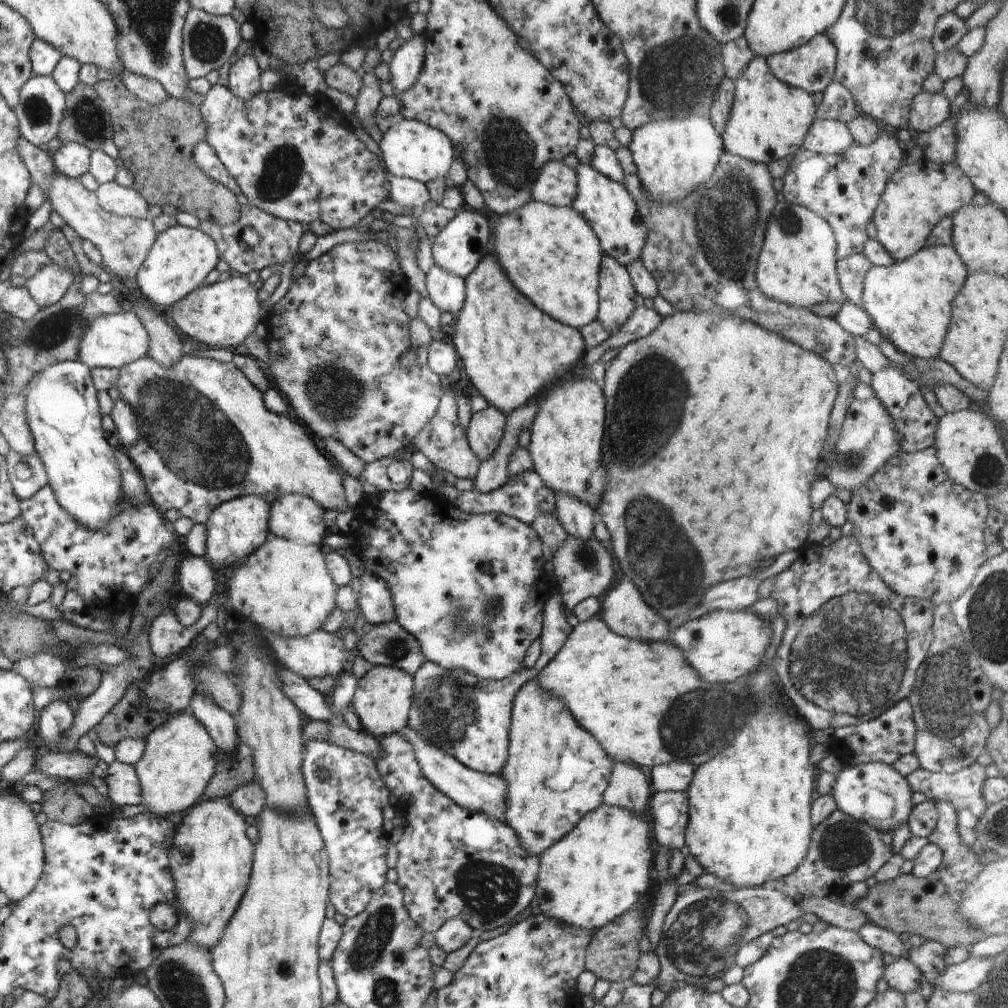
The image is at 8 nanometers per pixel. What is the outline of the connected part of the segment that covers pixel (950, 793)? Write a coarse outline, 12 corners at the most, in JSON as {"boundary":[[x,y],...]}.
{"boundary":[[977,762],[953,773],[918,768],[907,776],[913,792],[950,803],[962,818],[979,819],[985,767]]}

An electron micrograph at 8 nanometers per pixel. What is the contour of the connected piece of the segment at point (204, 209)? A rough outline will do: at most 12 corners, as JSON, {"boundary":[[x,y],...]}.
{"boundary":[[94,86],[148,204],[231,225],[240,203],[193,161],[199,107]]}

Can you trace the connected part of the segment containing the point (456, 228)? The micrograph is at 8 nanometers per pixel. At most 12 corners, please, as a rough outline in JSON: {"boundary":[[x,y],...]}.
{"boundary":[[457,210],[433,240],[433,261],[465,279],[485,256],[488,222]]}

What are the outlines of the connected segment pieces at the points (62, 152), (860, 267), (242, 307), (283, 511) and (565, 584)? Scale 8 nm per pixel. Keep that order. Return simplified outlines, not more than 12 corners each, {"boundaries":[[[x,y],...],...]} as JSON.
{"boundaries":[[[74,141],[62,143],[53,166],[79,179],[89,171],[91,150]],[[862,252],[837,261],[846,302],[861,307],[873,264]],[[247,277],[202,285],[172,305],[174,326],[233,350],[262,321]],[[278,496],[269,532],[299,545],[330,533],[326,511],[310,497]],[[568,535],[554,550],[557,591],[570,610],[611,588],[610,548]]]}

